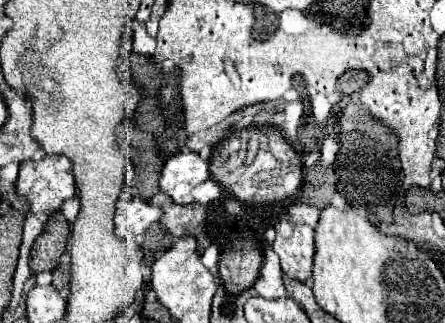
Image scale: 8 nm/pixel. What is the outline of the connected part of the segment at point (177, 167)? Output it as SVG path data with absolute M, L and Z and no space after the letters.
M178 152L168 158L162 176L160 188L168 194L176 204L192 204L192 188L210 178L210 166L196 152Z

